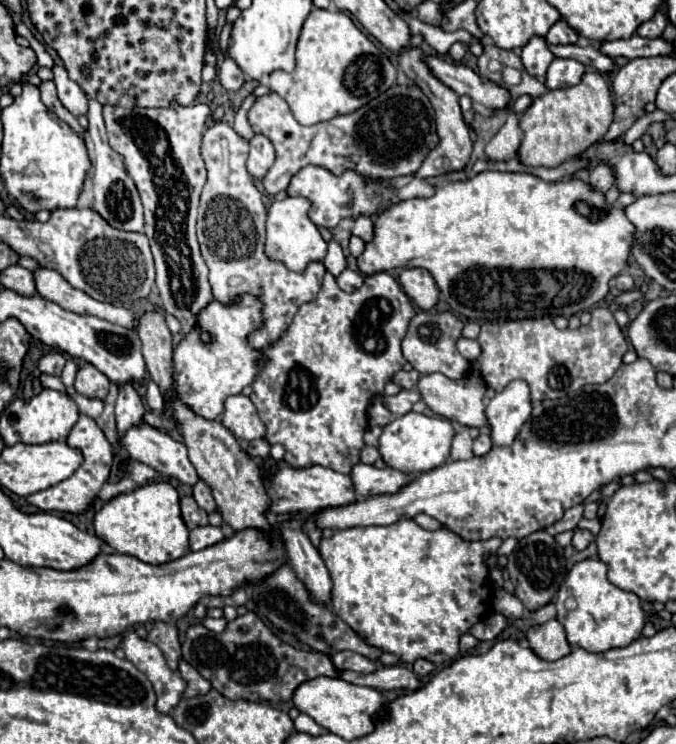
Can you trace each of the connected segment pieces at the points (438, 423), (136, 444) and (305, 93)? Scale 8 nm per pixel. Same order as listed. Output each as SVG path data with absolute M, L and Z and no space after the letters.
M409 411L407 415L397 417L387 427L383 427L383 435L379 439L379 453L383 461L393 469L405 473L427 473L447 461L453 435L455 431L451 427L451 421Z
M145 423L129 429L119 441L131 459L141 461L189 487L199 481L199 475L187 457L187 447L171 435Z
M313 9L303 23L297 43L297 65L291 73L273 71L269 89L279 93L301 125L315 125L337 115L353 113L385 93L397 77L389 57L379 51L345 11Z

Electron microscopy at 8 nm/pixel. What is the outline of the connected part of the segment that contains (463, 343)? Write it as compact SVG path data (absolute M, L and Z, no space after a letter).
M457 339L457 349L459 349L459 353L465 357L465 359L477 359L479 355L481 355L481 347L479 347L479 343L477 341L473 341L473 339Z

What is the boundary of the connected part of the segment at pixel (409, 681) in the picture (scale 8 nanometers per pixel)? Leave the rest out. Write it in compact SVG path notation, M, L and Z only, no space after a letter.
M393 665L393 667L379 667L375 673L359 675L355 671L339 671L337 673L343 681L355 683L355 685L367 685L373 689L411 689L415 691L421 687L417 681L417 675L405 667L405 665Z

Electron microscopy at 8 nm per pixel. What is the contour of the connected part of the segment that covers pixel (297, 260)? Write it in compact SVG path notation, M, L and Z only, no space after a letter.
M285 197L275 201L269 207L267 215L267 241L265 241L265 255L273 261L281 261L291 271L305 271L305 267L313 261L323 261L327 243L323 241L317 225L307 217L311 203L305 197Z

